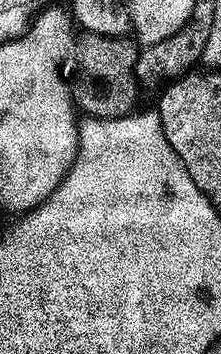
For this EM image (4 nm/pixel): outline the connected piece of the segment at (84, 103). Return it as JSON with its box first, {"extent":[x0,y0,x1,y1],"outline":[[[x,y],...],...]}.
{"extent":[76,34,140,118],"outline":[[[99,34],[87,37],[87,42],[81,43],[77,51],[78,58],[78,94],[76,90],[76,106],[83,115],[91,118],[123,118],[129,114],[135,113],[139,109],[138,89],[140,83],[138,80],[137,64],[140,46],[133,37],[123,36],[120,38],[109,38]]]}

